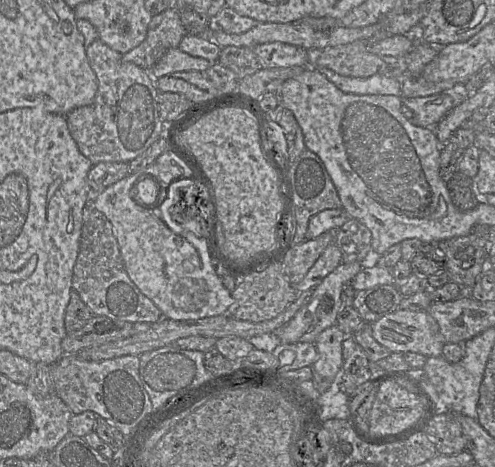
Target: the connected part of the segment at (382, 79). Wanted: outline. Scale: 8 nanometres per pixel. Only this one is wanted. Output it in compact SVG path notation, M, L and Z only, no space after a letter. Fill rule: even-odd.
M316 68L315 70L347 94L401 96L401 80L393 75L377 73L369 78L352 78L341 76L327 68Z

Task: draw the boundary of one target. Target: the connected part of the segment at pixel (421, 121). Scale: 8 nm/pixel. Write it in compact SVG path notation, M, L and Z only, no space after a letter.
M459 90L443 91L425 97L402 99L404 106L411 112L410 121L418 127L433 128L464 97Z

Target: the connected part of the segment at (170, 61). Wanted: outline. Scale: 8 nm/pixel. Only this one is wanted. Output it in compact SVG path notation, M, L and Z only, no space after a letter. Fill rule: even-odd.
M173 48L168 50L149 72L154 79L158 79L174 72L204 72L212 65L204 58L193 57L179 48Z

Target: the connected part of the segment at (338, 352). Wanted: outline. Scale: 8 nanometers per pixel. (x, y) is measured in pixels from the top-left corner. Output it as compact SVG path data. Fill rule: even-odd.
M335 324L323 330L315 340L317 359L311 366L312 380L321 394L330 388L342 368L342 343L345 337L345 333Z

